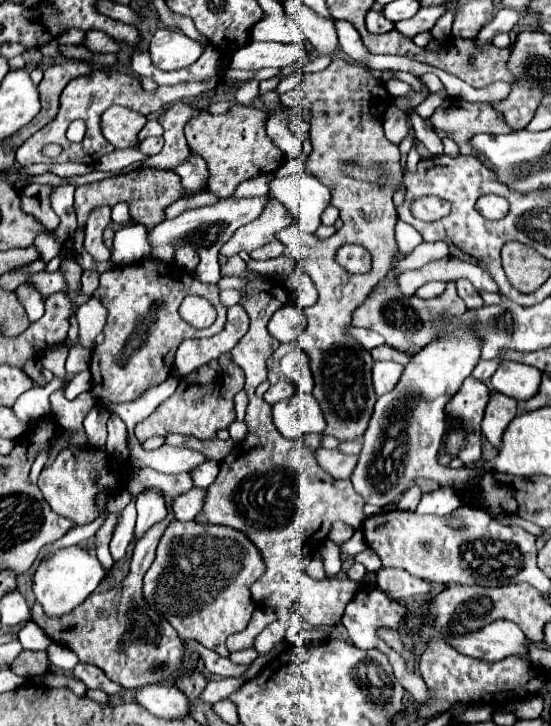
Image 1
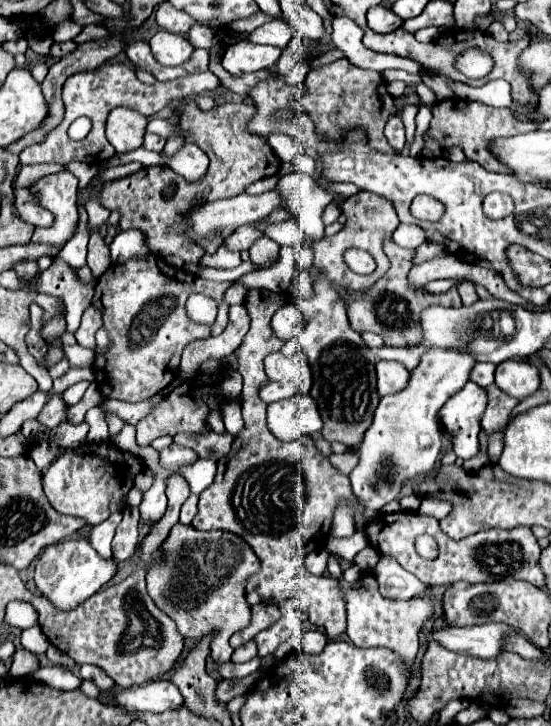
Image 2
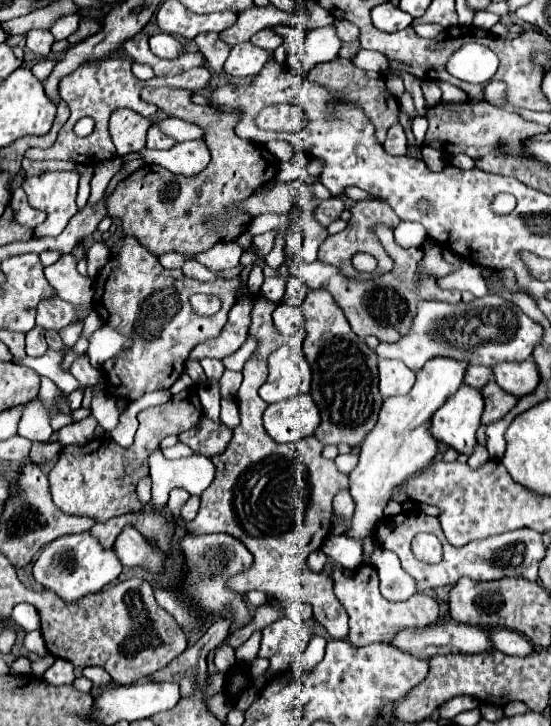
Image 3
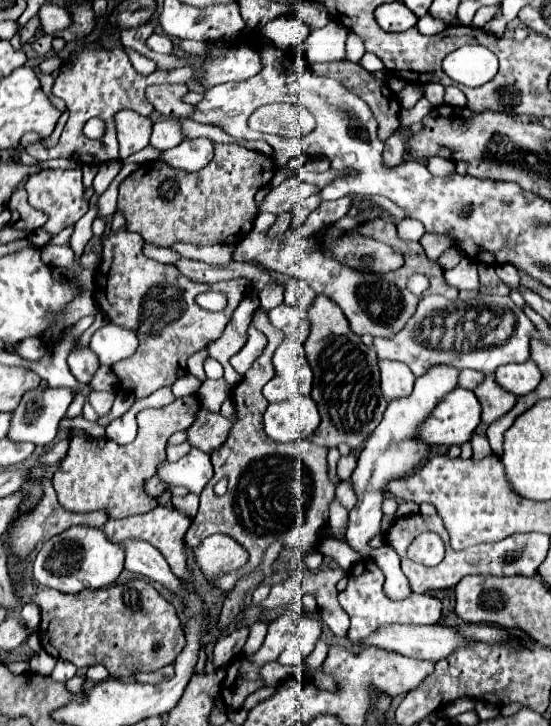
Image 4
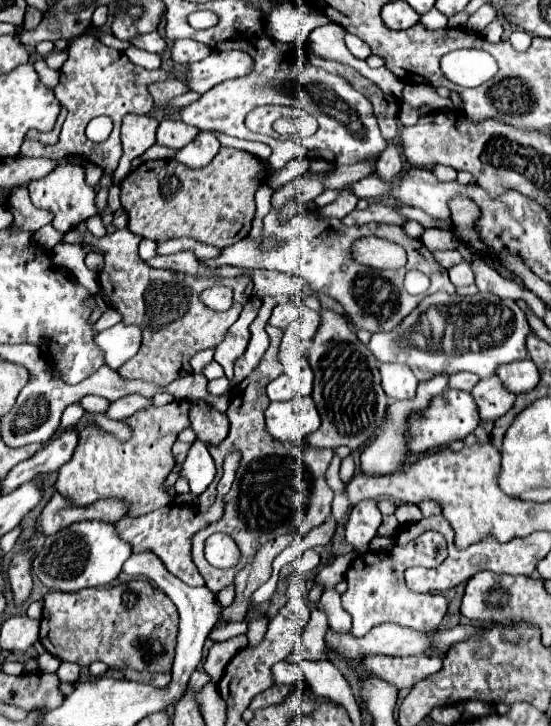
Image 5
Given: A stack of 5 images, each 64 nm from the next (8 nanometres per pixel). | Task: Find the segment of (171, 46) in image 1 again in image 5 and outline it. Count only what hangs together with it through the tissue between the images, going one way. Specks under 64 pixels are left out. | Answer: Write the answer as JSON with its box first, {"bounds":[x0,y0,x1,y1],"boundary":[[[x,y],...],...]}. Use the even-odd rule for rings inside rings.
{"bounds":[132,32,166,54],"boundary":[[[158,32],[136,36],[136,38],[132,38],[132,44],[138,46],[138,48],[142,48],[142,50],[156,52],[156,54],[162,54],[166,50],[166,40]]]}

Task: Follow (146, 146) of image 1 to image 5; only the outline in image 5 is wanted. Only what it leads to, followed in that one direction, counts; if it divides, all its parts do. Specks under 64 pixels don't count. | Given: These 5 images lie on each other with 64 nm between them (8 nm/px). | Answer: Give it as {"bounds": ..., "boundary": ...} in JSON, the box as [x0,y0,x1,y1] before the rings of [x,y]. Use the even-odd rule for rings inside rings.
{"bounds":[156,118,198,150],"boundary":[[[166,118],[158,124],[156,144],[176,150],[176,148],[182,148],[184,144],[192,142],[196,134],[198,134],[198,130],[194,126],[188,126],[178,118]]]}

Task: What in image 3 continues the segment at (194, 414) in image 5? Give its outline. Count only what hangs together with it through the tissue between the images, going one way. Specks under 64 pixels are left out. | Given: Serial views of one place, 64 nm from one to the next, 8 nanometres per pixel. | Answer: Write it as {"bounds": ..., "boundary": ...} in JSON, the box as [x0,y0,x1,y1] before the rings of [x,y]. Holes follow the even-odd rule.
{"bounds":[178,416,232,458],"boundary":[[[204,416],[200,428],[194,428],[192,432],[182,432],[178,438],[182,444],[190,446],[196,454],[212,458],[228,448],[232,440],[232,430],[224,424],[214,424]]]}

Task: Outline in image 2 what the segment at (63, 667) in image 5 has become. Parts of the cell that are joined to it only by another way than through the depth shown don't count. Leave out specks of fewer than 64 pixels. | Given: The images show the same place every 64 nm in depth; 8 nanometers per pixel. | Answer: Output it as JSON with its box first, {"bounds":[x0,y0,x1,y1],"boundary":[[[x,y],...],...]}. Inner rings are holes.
{"bounds":[34,666,82,690],"boundary":[[[44,666],[40,668],[34,678],[38,682],[44,682],[52,688],[60,688],[60,690],[80,690],[82,680],[78,676],[74,676],[70,670],[62,668],[62,666]]]}

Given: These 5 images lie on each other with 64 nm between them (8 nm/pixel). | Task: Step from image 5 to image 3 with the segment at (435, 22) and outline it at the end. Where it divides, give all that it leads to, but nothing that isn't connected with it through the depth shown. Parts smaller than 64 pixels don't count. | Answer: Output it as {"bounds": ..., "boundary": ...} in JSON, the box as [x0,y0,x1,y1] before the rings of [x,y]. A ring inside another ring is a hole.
{"bounds":[414,24,442,38],"boundary":[[[420,24],[420,26],[414,26],[414,30],[420,38],[434,38],[440,34],[442,26],[440,24]]]}

